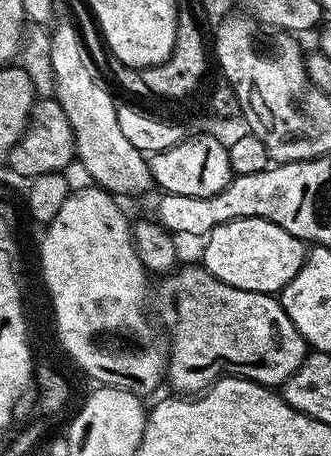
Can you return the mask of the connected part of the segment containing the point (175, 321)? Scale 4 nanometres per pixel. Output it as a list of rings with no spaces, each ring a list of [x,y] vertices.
[[[204,265],[185,266],[174,269],[172,272],[166,273],[160,279],[161,287],[156,287],[155,298],[157,294],[157,302],[161,305],[161,310],[165,313],[165,322],[169,325],[169,334],[167,333],[167,342],[171,349],[167,354],[167,386],[169,382],[170,391],[176,392],[181,396],[196,396],[209,389],[218,378],[226,376],[236,376],[238,378],[249,378],[252,382],[258,382],[260,386],[268,386],[270,388],[280,387],[287,381],[291,375],[301,367],[307,353],[307,343],[304,336],[295,328],[295,324],[291,324],[291,316],[287,316],[287,312],[281,306],[280,301],[272,294],[260,294],[259,292],[251,292],[243,288],[235,288],[231,284],[223,284],[223,280],[219,280],[215,276],[211,276],[211,272],[205,270]]]

